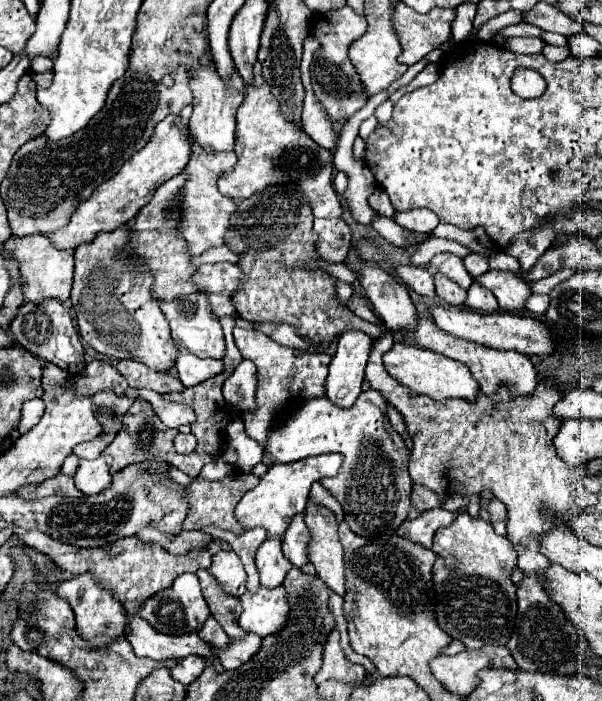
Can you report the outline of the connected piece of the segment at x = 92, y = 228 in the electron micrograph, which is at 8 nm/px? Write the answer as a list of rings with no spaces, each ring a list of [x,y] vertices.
[[[168,114],[162,122],[158,122],[146,146],[138,150],[130,160],[126,160],[126,164],[118,170],[116,176],[106,180],[106,184],[98,186],[94,190],[94,196],[90,196],[90,200],[78,206],[78,212],[74,212],[70,224],[66,228],[60,228],[58,232],[48,234],[50,240],[54,240],[54,246],[74,250],[78,244],[94,240],[94,236],[102,230],[108,232],[124,222],[134,220],[140,208],[152,200],[156,188],[186,168],[192,144],[184,132],[186,124],[180,114]]]

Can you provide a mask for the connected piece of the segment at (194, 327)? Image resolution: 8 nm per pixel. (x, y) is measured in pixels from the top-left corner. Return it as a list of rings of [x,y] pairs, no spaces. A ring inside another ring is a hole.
[[[190,294],[186,296],[186,300],[192,306],[184,306],[182,300],[170,300],[170,302],[160,302],[160,308],[172,328],[172,338],[174,342],[194,354],[194,356],[202,356],[202,358],[222,358],[222,350],[224,350],[224,336],[222,336],[222,328],[218,324],[218,320],[214,320],[210,316],[210,308],[206,306],[206,294]]]

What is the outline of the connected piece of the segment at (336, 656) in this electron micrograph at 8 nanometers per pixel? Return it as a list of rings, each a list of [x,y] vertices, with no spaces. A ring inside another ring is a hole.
[[[332,630],[324,648],[324,664],[316,674],[316,684],[326,680],[362,680],[366,670],[360,664],[350,662],[340,648],[340,632]]]

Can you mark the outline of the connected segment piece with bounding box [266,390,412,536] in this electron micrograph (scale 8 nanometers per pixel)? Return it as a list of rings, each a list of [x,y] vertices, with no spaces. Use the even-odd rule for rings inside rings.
[[[362,392],[350,408],[340,408],[334,402],[330,404],[330,400],[322,396],[322,400],[310,400],[310,404],[302,404],[302,408],[298,408],[298,412],[294,414],[290,409],[290,413],[279,421],[278,432],[270,436],[270,444],[266,444],[266,450],[270,452],[270,456],[274,456],[274,462],[292,462],[314,454],[340,452],[344,456],[344,464],[338,476],[324,478],[322,486],[344,506],[346,522],[358,536],[380,536],[386,532],[394,532],[406,520],[412,494],[412,480],[408,476],[410,450],[406,448],[406,440],[392,428],[388,420],[388,400],[382,392]],[[366,456],[370,456],[368,464],[364,462]]]

